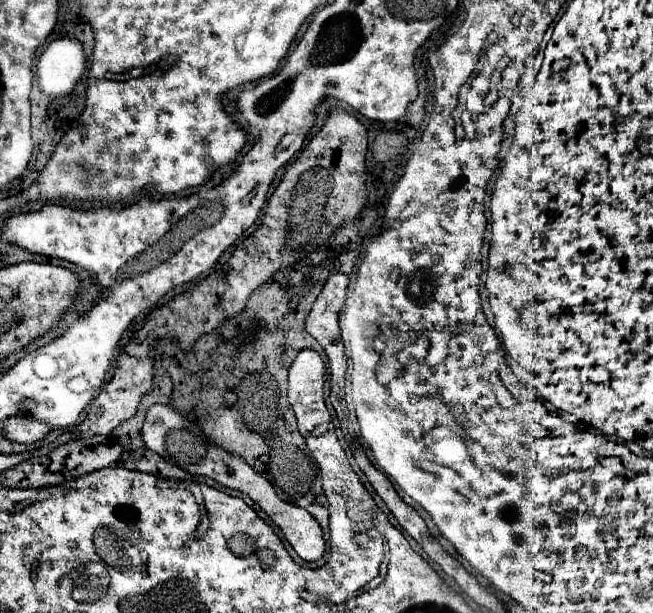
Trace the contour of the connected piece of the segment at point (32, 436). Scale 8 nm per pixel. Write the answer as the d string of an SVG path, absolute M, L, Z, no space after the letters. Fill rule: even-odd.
M17 415L11 417L11 421L7 421L5 425L5 435L9 441L15 443L35 443L39 439L43 439L51 429L47 429L47 425L35 421L31 415Z

